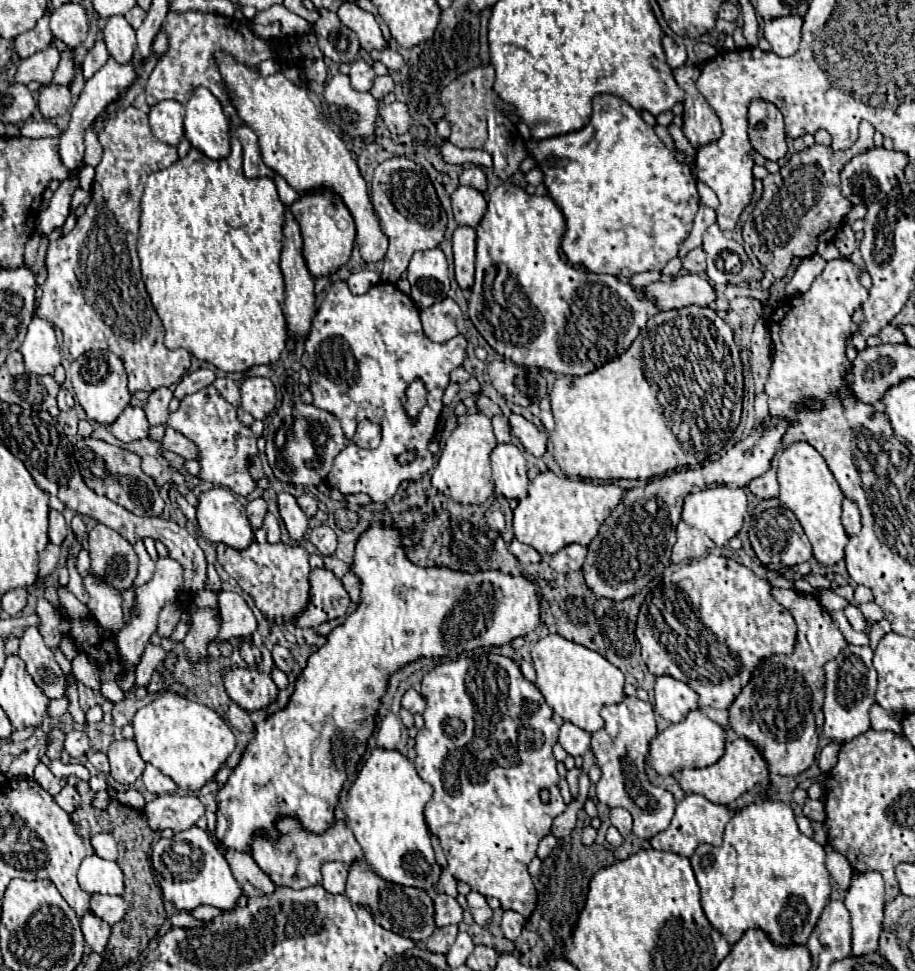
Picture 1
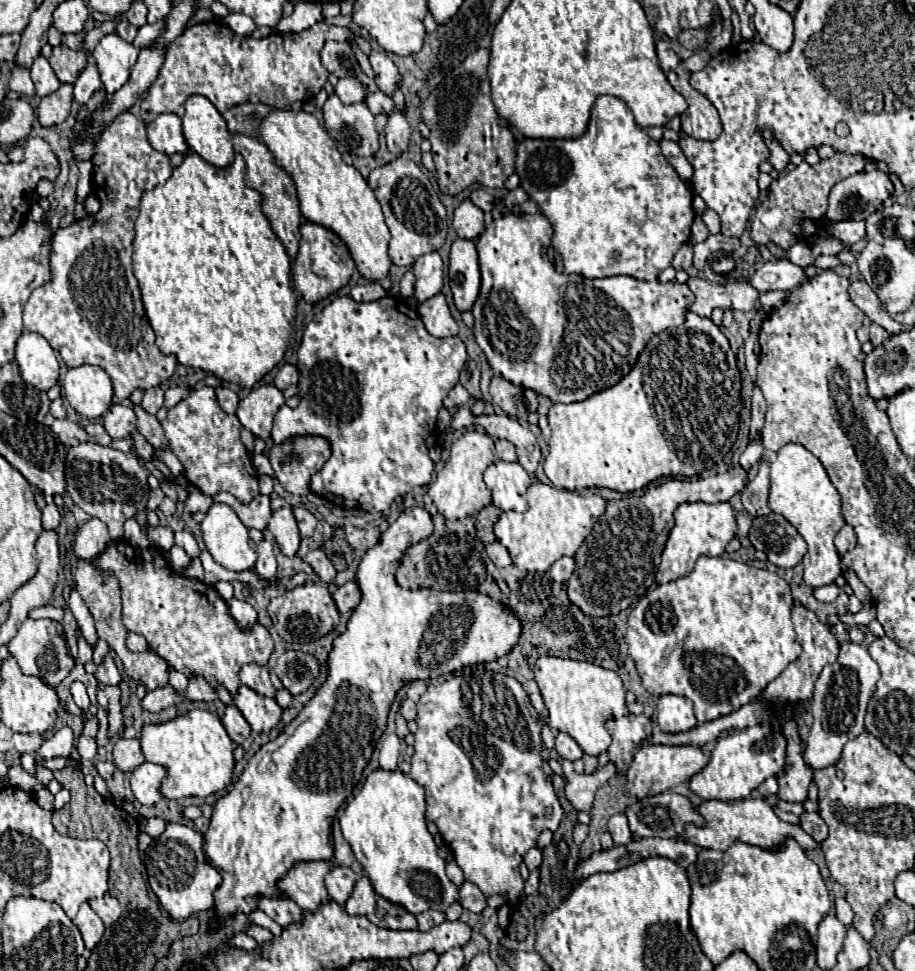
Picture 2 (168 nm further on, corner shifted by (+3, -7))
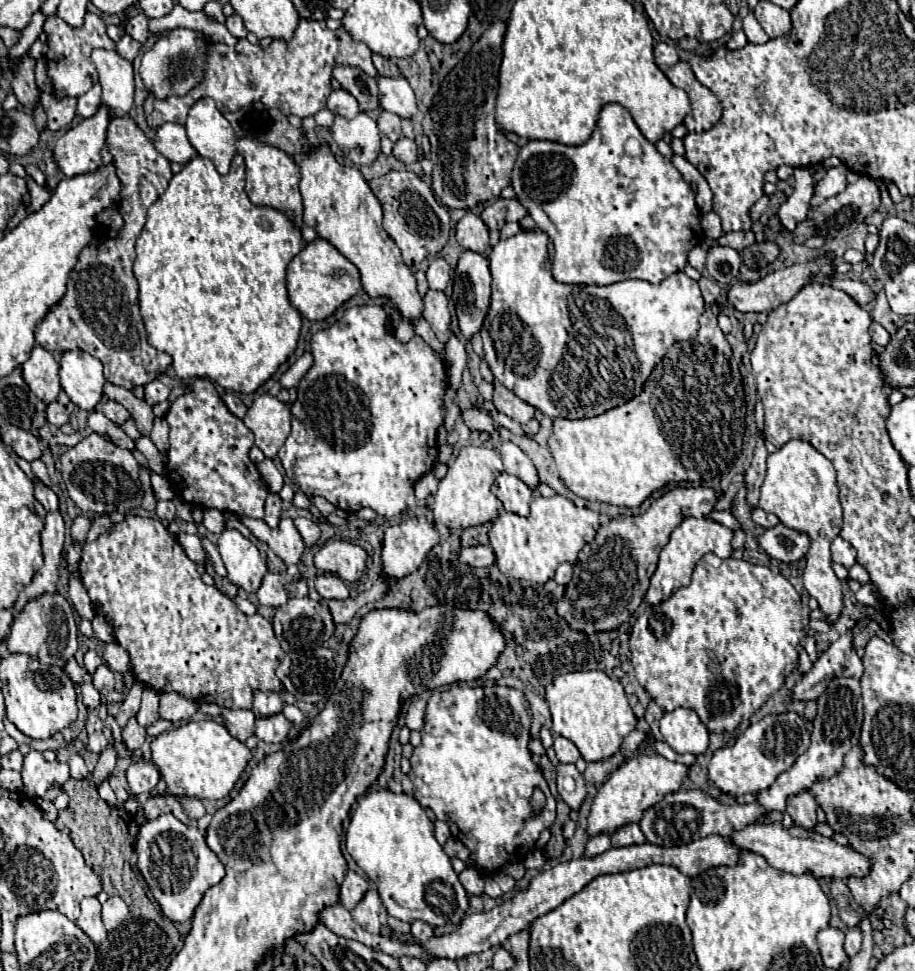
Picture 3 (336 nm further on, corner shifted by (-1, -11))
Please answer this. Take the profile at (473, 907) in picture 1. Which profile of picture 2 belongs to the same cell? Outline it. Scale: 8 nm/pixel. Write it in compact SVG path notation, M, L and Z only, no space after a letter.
M465 881L459 889L459 903L463 909L467 909L471 913L481 913L487 907L485 895L479 891L477 885L473 885L469 881Z

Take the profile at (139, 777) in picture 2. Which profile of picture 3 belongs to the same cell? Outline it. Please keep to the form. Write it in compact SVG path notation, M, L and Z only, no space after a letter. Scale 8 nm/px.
M131 763L127 769L127 783L133 795L149 793L159 781L159 773L151 763Z

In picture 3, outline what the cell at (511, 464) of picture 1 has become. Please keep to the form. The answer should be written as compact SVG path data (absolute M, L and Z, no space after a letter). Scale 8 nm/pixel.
M501 473L493 483L493 493L499 497L505 511L511 511L523 517L529 515L529 501L533 493L519 477Z

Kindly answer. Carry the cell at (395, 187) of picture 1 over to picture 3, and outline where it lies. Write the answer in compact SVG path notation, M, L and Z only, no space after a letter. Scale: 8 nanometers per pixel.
M391 171L383 177L369 181L373 195L383 207L383 225L391 239L401 249L405 265L419 265L423 259L435 257L449 237L449 213L447 207L437 203L431 187L411 171Z

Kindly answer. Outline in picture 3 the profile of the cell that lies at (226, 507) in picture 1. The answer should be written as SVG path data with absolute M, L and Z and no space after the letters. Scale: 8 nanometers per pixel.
M225 529L225 531L221 533L221 537L219 537L219 541L217 541L217 549L219 549L221 559L223 559L223 563L225 563L227 579L229 579L235 587L239 587L239 589L243 589L243 591L247 591L247 593L255 593L255 591L259 589L265 573L267 573L267 563L265 563L265 559L259 555L259 549L257 549L247 537L243 537L243 535L241 535L239 531L235 531L235 529Z

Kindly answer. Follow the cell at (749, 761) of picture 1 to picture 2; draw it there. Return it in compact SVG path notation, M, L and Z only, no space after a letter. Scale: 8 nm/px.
M763 725L747 727L729 737L717 741L711 761L697 775L691 777L691 791L701 799L719 799L719 801L739 801L747 799L753 789L757 789L767 777L779 775L785 765L785 737L779 733L769 735Z

